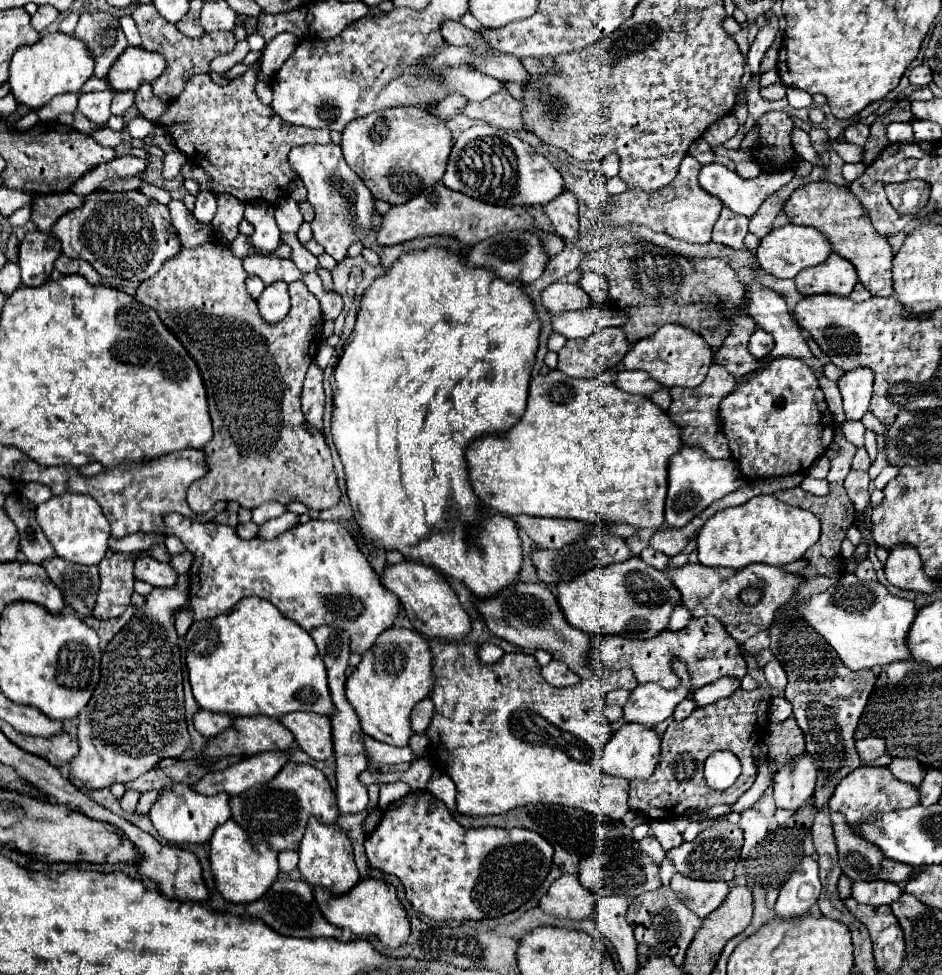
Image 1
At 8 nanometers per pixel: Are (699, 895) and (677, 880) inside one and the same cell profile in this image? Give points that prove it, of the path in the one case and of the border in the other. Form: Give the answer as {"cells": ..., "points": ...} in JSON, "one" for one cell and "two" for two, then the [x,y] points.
{"cells":"one","points":[[687,893]]}

